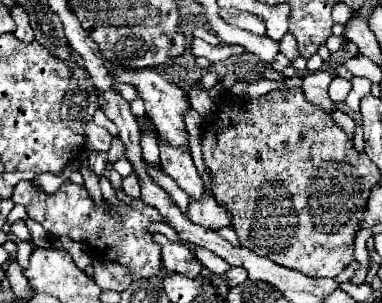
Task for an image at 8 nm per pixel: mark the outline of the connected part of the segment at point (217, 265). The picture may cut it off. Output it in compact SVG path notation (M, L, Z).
M198 247L198 249L196 249L196 257L198 257L198 261L200 261L206 269L210 269L210 271L216 273L216 275L224 275L224 273L230 269L230 265L228 265L222 257L214 255L212 251L206 251L204 247Z

